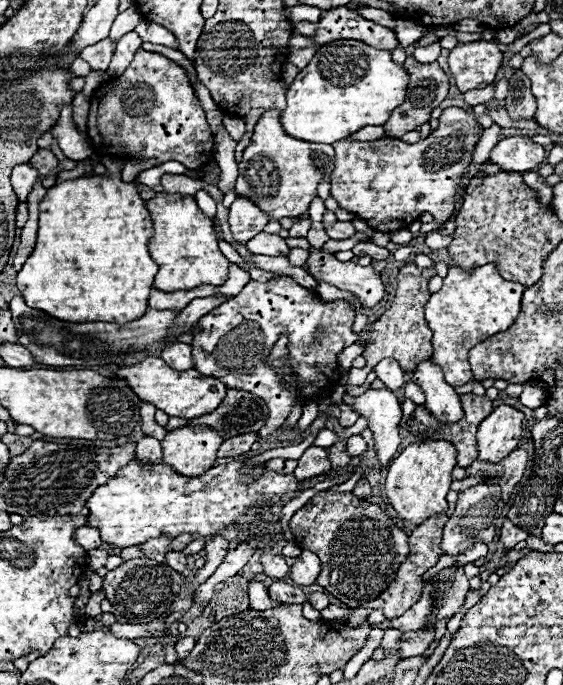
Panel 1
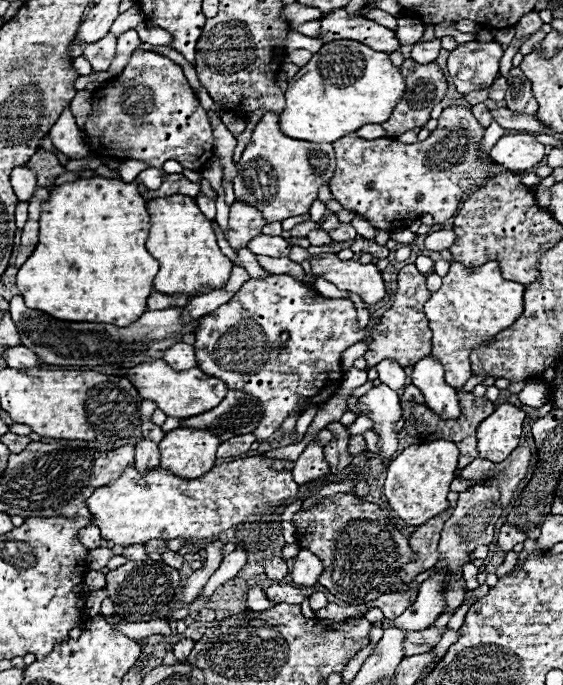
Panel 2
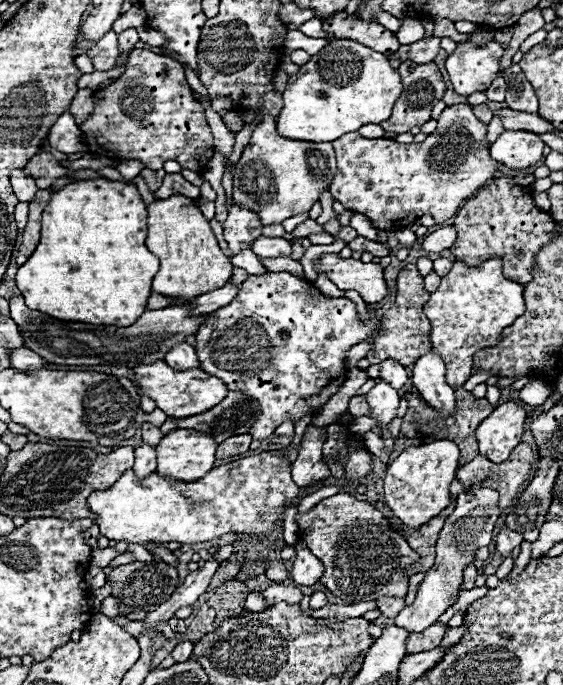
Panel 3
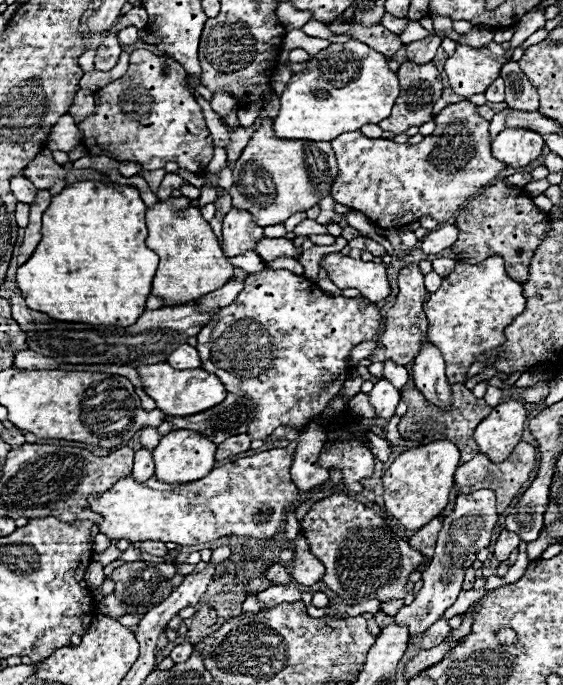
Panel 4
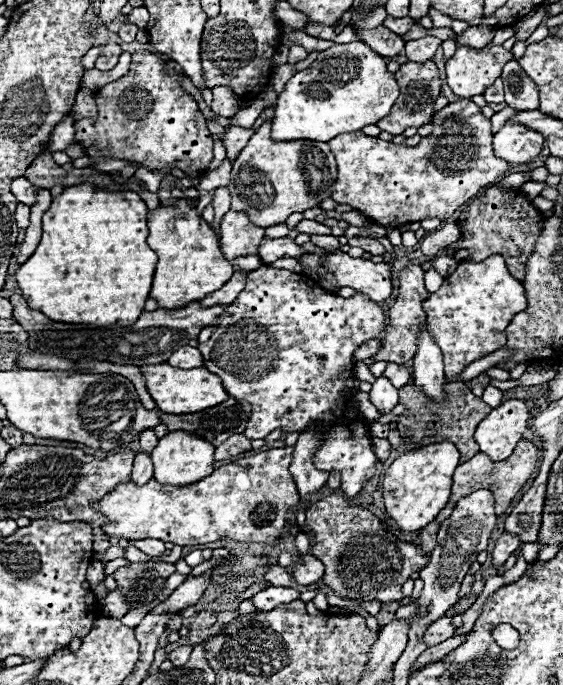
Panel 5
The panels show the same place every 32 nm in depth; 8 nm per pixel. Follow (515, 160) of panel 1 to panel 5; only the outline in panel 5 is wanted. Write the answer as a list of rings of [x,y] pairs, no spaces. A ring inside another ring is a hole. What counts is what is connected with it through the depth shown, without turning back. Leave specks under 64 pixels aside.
[[[506,124],[494,136],[494,156],[506,160],[512,166],[522,166],[532,162],[544,146],[544,136],[518,124]]]

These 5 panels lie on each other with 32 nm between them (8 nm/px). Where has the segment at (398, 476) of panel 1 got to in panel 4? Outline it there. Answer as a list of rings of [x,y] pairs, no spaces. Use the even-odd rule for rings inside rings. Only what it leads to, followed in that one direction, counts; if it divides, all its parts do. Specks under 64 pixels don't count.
[[[448,440],[430,442],[428,446],[418,446],[402,452],[390,468],[384,472],[384,502],[388,512],[400,520],[408,530],[420,530],[432,518],[436,518],[450,502],[450,488],[454,482],[454,472],[460,466],[460,452],[456,444]]]

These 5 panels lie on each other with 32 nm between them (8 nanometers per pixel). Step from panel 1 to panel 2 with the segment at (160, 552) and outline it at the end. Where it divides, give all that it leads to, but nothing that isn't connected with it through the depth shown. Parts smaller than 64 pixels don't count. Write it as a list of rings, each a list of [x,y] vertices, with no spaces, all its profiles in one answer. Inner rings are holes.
[[[148,540],[148,544],[144,544],[144,550],[148,558],[162,560],[162,552],[168,550],[168,540]]]

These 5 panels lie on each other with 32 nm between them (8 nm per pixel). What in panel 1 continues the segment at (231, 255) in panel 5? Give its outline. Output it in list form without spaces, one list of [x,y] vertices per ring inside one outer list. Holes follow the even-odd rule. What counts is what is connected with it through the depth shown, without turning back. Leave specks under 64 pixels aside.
[[[236,196],[234,204],[230,206],[230,230],[238,244],[246,244],[252,236],[264,230],[268,224],[268,216],[252,204],[252,200],[244,200],[244,196]]]

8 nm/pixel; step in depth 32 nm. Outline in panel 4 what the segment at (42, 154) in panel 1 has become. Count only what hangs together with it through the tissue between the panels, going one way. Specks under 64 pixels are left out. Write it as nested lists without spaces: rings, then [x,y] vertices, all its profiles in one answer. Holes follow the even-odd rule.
[[[40,152],[40,156],[36,156],[32,160],[32,164],[28,164],[28,168],[24,168],[24,176],[28,176],[34,186],[38,190],[48,190],[54,186],[54,182],[58,178],[64,178],[68,174],[66,168],[62,168],[50,152]]]

